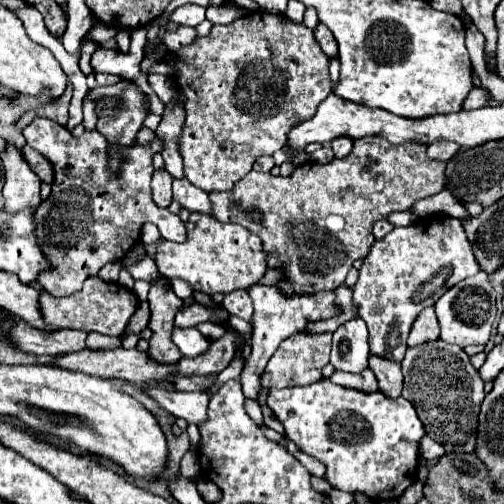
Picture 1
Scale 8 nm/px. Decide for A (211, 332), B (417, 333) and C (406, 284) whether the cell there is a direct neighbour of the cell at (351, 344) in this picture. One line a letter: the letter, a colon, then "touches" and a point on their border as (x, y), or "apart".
A: apart
B: apart
C: touches (367, 333)

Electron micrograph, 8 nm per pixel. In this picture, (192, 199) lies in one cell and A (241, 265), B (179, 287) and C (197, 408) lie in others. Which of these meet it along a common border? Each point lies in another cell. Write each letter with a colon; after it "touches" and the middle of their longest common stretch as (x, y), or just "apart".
A: touches (201, 213)
B: apart
C: apart

